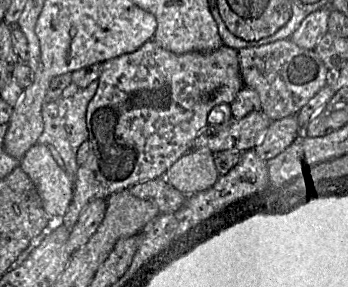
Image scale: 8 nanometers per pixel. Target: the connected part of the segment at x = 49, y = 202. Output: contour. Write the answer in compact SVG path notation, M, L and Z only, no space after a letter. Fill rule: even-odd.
M36 143L29 148L20 160L19 166L35 185L44 211L53 219L63 217L72 199L73 182L66 171L56 163L47 145Z

